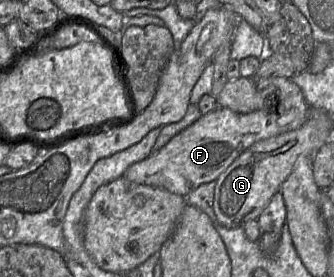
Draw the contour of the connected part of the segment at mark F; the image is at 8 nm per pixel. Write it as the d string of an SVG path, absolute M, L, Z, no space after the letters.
M270 77L256 81L256 88L260 92L269 87L276 87L275 92L280 92L289 98L287 99L289 107L283 114L269 110L277 102L275 94L266 100L264 108L249 113L237 113L229 108L218 106L176 134L160 150L130 165L122 176L128 181L161 187L181 196L189 194L201 184L216 180L243 151L255 142L295 130L308 119L310 105L300 87L291 78Z

